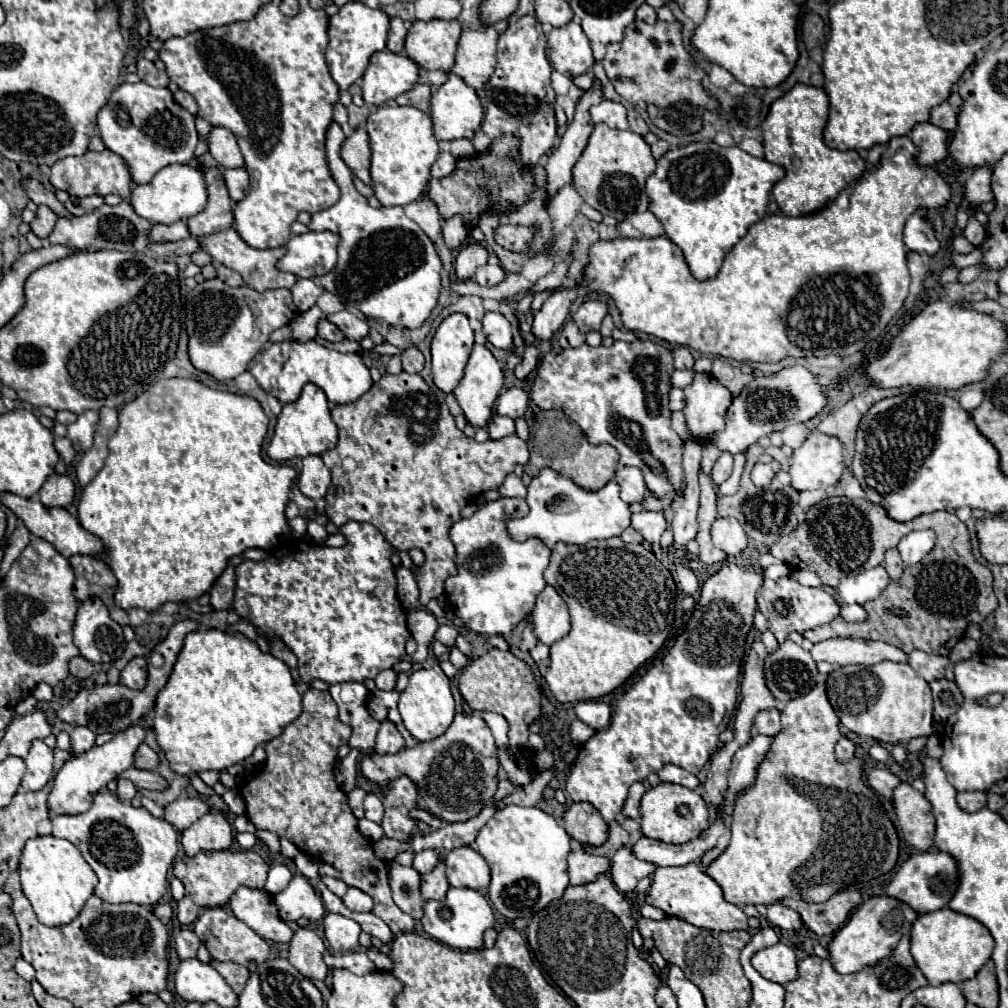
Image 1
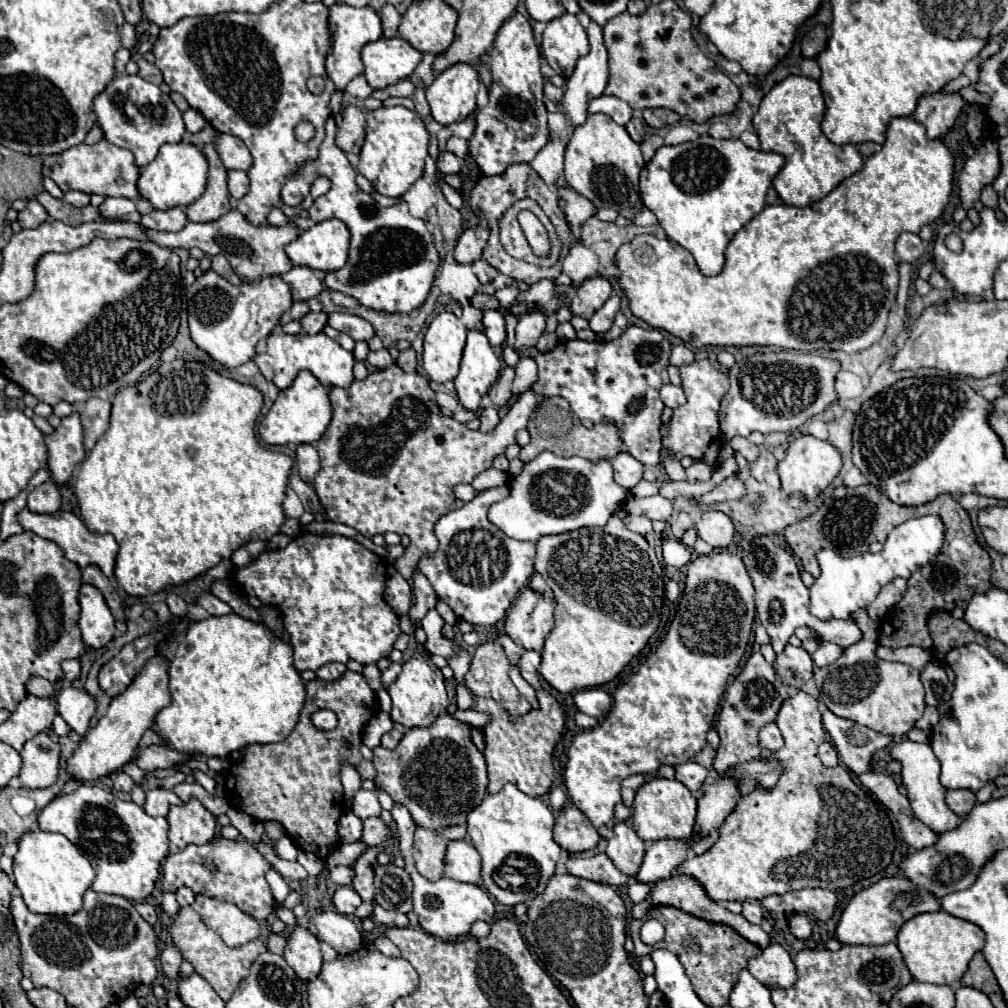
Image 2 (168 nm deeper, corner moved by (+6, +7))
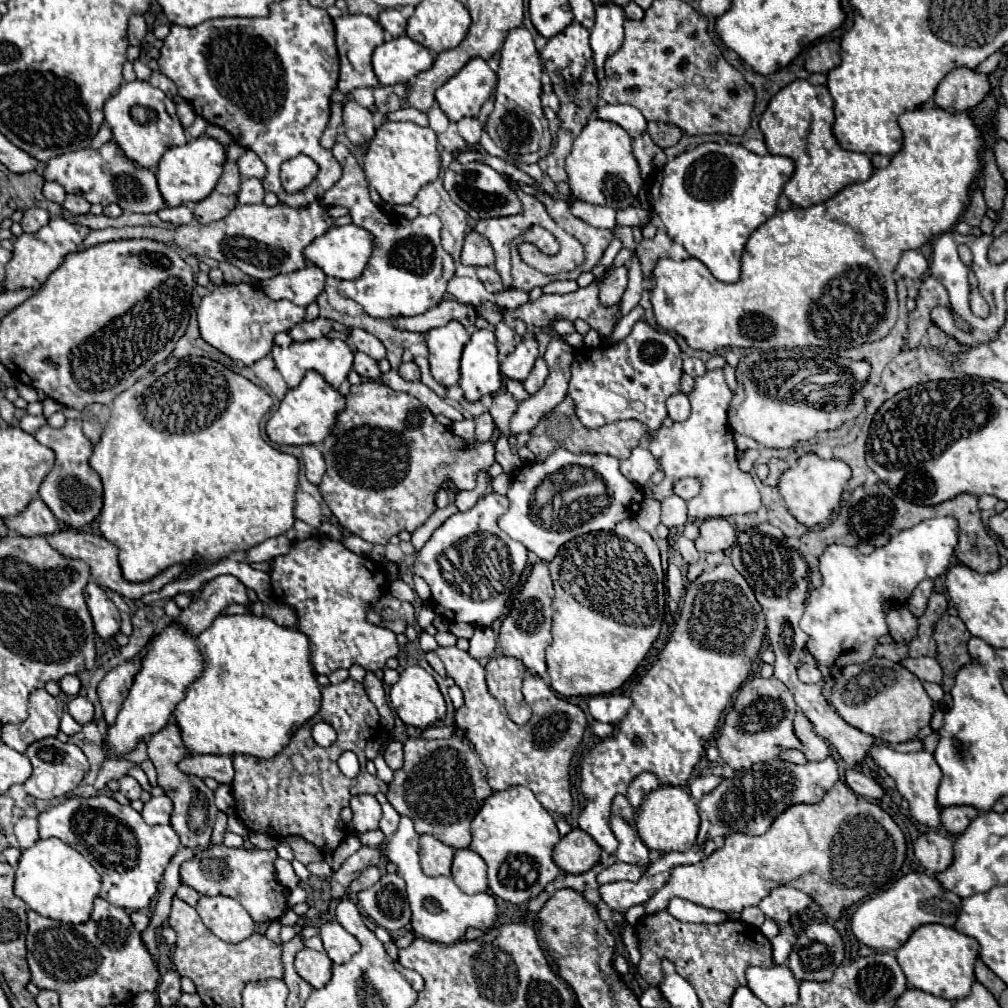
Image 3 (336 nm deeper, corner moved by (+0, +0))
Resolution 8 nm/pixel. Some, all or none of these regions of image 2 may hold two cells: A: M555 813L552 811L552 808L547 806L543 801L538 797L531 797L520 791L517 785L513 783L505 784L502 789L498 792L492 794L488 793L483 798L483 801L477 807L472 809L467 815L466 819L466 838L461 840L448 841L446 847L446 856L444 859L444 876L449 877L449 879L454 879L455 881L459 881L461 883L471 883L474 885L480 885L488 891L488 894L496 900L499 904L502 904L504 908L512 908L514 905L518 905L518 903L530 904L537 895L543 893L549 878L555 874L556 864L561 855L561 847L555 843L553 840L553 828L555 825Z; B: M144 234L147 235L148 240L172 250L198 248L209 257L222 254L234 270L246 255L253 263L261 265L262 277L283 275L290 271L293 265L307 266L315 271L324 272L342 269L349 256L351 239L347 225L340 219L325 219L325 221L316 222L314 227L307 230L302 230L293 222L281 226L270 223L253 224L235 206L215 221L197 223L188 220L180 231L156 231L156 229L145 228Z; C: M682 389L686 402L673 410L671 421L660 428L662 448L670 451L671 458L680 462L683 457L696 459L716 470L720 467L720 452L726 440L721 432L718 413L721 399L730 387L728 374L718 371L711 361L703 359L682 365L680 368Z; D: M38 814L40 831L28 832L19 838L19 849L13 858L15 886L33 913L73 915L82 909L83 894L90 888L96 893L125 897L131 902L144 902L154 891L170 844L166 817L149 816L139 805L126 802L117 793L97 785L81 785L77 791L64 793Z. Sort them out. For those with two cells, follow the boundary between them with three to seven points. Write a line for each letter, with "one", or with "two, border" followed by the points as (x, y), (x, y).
A: two, border (465, 839), (480, 856), (480, 878), (482, 885)
B: two, border (302, 230), (285, 247), (286, 255), (294, 264)
C: one
D: two, border (40, 831), (60, 832), (80, 851), (95, 873), (90, 887)

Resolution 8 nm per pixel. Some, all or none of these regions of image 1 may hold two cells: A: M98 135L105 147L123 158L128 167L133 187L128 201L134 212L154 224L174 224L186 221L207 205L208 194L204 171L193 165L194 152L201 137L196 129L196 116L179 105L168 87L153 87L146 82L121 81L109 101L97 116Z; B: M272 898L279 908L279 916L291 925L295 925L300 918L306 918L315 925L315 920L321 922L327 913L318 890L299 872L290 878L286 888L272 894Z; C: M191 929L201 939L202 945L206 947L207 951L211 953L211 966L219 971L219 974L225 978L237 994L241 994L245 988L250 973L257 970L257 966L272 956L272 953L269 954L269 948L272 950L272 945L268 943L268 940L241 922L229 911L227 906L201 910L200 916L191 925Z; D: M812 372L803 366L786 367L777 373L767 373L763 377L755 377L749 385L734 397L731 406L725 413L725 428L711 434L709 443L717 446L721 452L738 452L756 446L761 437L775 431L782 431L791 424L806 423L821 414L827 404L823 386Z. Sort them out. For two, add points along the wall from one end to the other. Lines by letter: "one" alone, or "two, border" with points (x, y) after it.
A: two, border (192, 164), (165, 165), (146, 183), (133, 185)
B: one
C: two, border (212, 959), (232, 961), (243, 965), (250, 972)
D: one

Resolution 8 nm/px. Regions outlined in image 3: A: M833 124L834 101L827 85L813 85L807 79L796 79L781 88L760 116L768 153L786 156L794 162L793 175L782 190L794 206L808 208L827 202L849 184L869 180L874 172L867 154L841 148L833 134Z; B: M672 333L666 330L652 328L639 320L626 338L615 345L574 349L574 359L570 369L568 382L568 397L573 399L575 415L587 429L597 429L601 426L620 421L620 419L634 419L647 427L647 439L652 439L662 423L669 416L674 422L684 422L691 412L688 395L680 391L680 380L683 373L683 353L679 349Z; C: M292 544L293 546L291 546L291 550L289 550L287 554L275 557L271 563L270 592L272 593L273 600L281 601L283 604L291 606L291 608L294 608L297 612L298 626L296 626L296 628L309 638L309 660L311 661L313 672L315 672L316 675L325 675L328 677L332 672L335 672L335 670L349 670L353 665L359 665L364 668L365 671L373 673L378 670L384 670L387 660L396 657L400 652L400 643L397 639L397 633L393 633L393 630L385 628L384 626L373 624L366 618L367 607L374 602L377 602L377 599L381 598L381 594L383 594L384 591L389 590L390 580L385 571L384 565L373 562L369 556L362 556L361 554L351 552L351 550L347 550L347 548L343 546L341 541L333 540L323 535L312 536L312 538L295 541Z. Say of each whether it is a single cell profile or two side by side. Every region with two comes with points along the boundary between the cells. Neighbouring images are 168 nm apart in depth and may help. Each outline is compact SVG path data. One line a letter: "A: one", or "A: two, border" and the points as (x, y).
A: one
B: two, border (679, 391), (665, 402), (668, 415)
C: one

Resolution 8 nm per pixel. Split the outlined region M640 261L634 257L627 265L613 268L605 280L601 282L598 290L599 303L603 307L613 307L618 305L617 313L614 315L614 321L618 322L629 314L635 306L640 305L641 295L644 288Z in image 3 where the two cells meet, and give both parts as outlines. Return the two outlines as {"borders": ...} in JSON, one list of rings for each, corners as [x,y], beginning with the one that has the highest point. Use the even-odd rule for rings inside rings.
{"borders":[[[[634,257],[632,261],[627,264],[628,267],[628,285],[621,297],[620,302],[618,302],[618,310],[614,315],[614,321],[618,322],[625,316],[629,314],[635,306],[640,305],[641,295],[644,292],[644,288],[641,284],[643,281],[643,273],[641,273],[640,261],[638,257]]],[[[627,265],[613,268],[605,280],[601,282],[598,290],[599,303],[603,307],[613,307],[618,305],[625,289],[628,285],[628,267]]]]}

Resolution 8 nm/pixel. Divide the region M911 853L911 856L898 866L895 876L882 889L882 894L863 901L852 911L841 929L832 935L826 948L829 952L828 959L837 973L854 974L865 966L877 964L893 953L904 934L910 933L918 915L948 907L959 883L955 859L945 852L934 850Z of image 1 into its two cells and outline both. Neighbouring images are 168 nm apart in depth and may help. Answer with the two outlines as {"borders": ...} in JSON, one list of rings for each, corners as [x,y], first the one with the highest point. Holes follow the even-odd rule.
{"borders":[[[[934,850],[928,852],[913,851],[911,853],[911,856],[898,866],[892,880],[882,889],[882,895],[905,902],[918,915],[936,912],[941,908],[948,907],[949,901],[957,890],[957,883],[959,883],[959,873],[955,859],[945,852]]],[[[882,894],[869,897],[852,911],[841,929],[832,935],[830,944],[826,947],[829,952],[828,959],[835,971],[842,975],[854,974],[865,966],[873,966],[893,953],[901,937],[910,933],[917,916],[917,912],[901,900]]]]}

